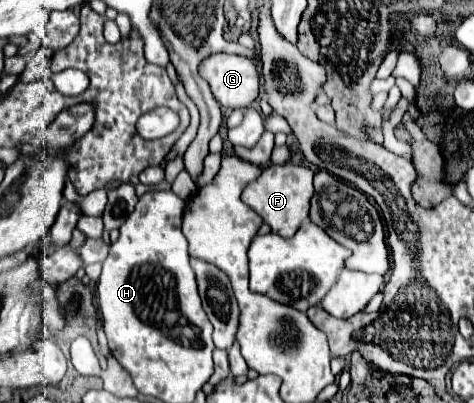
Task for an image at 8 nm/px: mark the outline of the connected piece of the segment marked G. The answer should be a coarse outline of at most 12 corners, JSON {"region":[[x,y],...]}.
{"region":[[242,55],[200,63],[216,101],[248,107],[260,93],[258,67]]}

